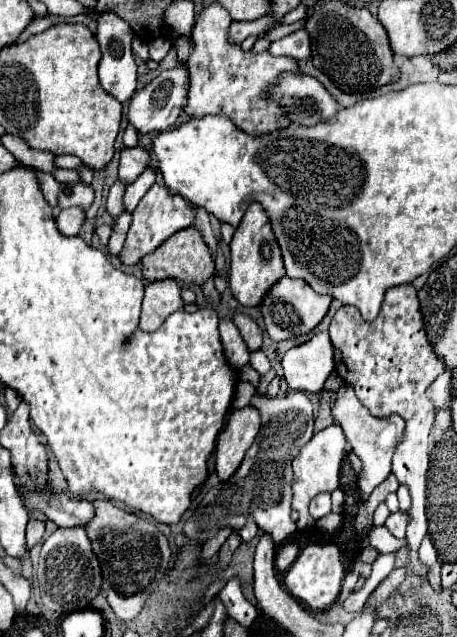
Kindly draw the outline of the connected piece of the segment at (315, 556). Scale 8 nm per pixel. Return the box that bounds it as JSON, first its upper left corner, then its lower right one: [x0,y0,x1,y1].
[285,544,345,612]

